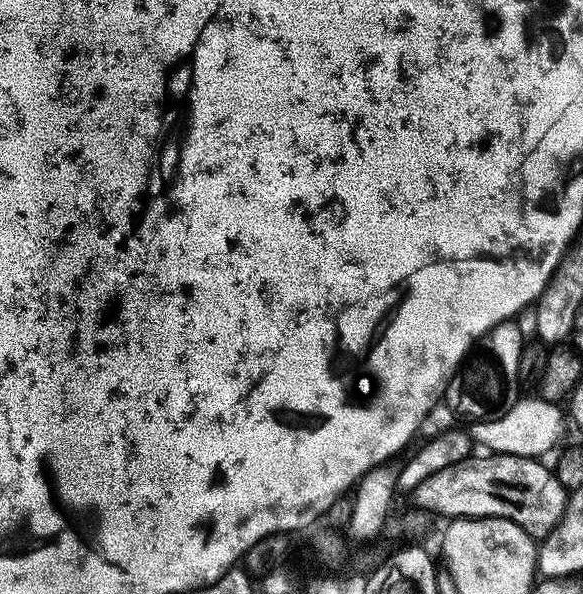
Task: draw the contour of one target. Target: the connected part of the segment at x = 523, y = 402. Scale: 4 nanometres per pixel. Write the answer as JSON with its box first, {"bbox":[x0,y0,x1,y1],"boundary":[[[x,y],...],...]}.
{"bbox":[467,397,567,459],"boundary":[[[523,397],[497,420],[472,422],[467,434],[476,446],[481,445],[487,448],[484,450],[488,452],[537,459],[545,456],[543,454],[549,452],[565,433],[567,421],[564,410],[562,413],[560,409],[562,408],[556,402],[547,401],[542,397]]]}

